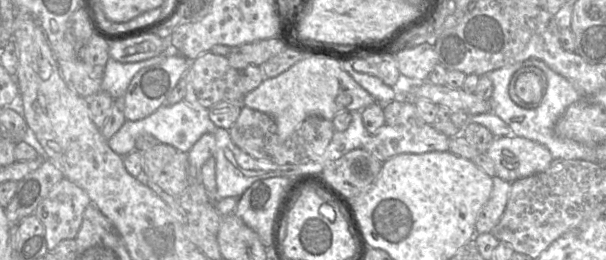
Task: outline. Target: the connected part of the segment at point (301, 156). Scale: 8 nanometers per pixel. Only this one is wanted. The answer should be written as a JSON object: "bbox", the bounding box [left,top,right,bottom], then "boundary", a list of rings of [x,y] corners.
{"bbox":[228,106,335,165],"boundary":[[[247,106],[241,108],[235,123],[228,130],[232,142],[256,159],[267,160],[277,165],[305,164],[321,158],[329,145],[335,128],[332,120],[322,117],[309,117],[286,140],[280,140],[274,119]]]}

